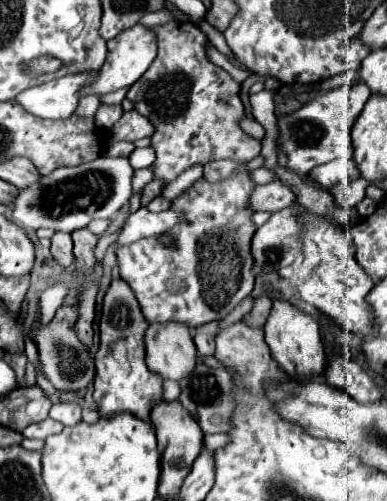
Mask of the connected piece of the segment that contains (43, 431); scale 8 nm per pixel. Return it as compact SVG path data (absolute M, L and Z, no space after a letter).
M45 418L43 422L37 422L33 426L27 426L27 430L23 432L23 436L25 438L41 438L41 440L45 440L51 434L59 434L63 428L65 426L61 422L57 422L53 418Z

